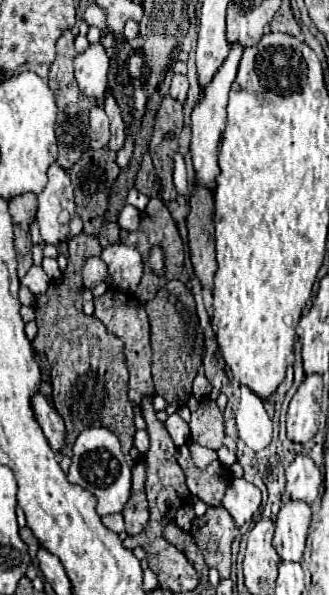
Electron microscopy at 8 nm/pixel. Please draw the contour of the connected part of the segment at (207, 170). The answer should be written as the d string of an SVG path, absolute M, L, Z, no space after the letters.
M233 43L227 59L219 67L219 71L215 73L211 83L207 87L203 87L203 93L201 93L197 105L193 107L193 113L191 113L191 157L193 157L193 167L195 167L195 173L197 173L197 183L201 183L209 189L213 189L213 177L217 177L217 153L219 153L223 131L225 131L227 93L231 89L231 83L235 81L241 53L243 53L243 45Z

